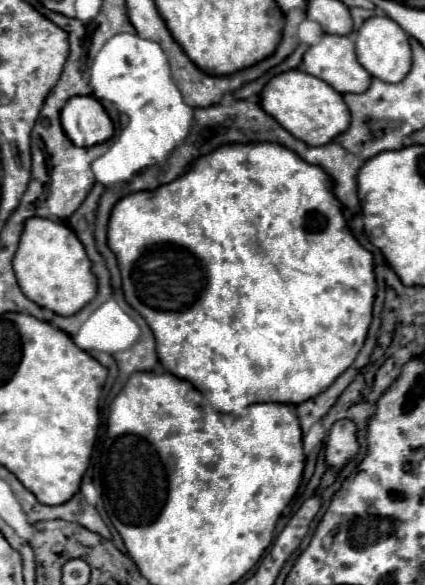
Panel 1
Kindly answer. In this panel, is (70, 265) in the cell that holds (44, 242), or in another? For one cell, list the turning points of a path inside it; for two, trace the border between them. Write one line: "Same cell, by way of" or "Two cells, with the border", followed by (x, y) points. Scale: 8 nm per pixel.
Same cell, by way of (58, 250)

